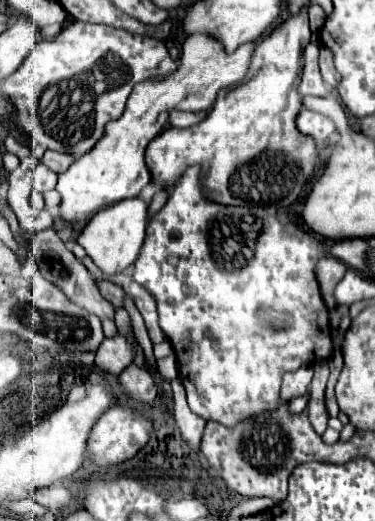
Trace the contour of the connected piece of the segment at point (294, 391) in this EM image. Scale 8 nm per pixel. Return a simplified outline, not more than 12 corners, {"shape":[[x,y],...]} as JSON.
{"shape":[[302,366],[282,376],[280,402],[304,396],[312,368]]}

